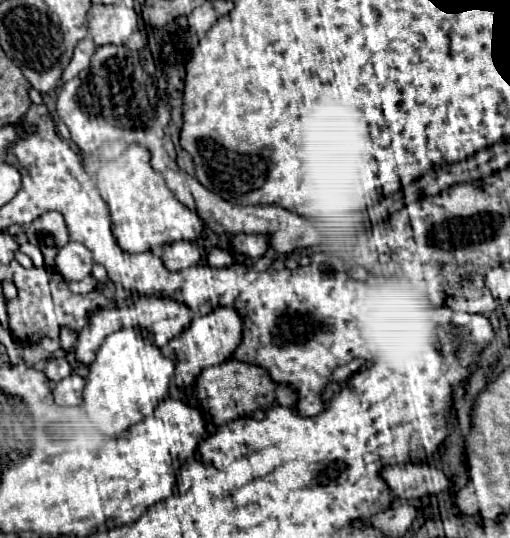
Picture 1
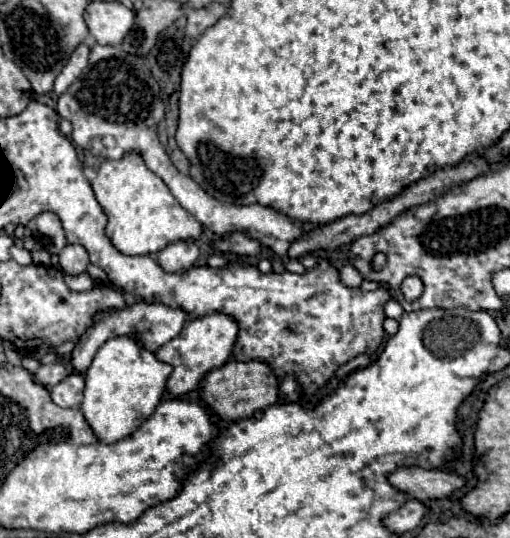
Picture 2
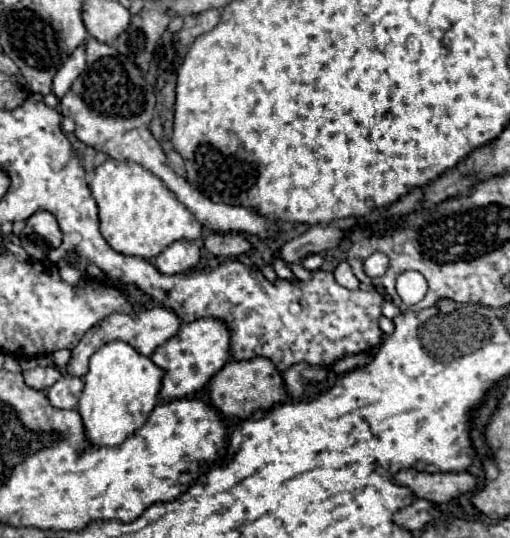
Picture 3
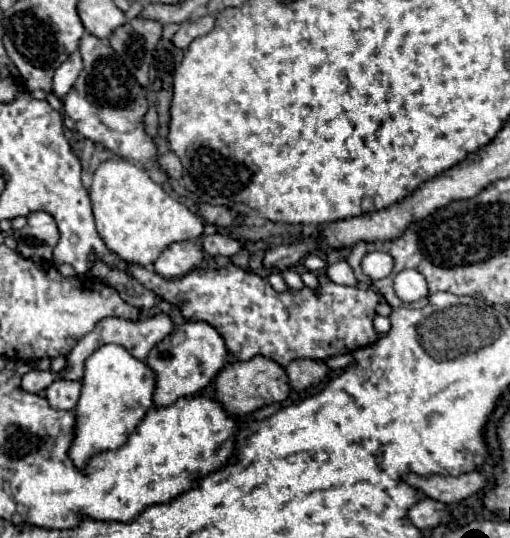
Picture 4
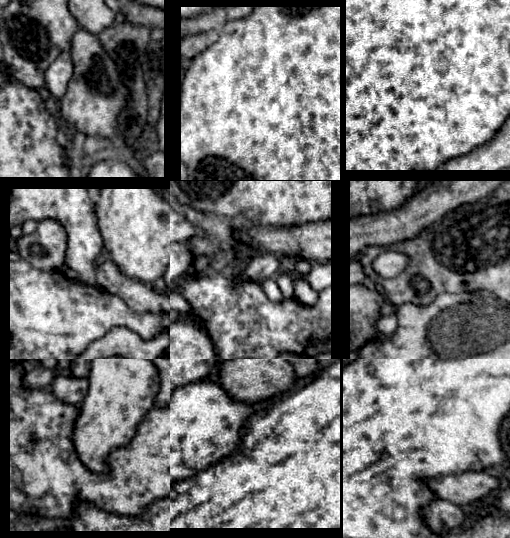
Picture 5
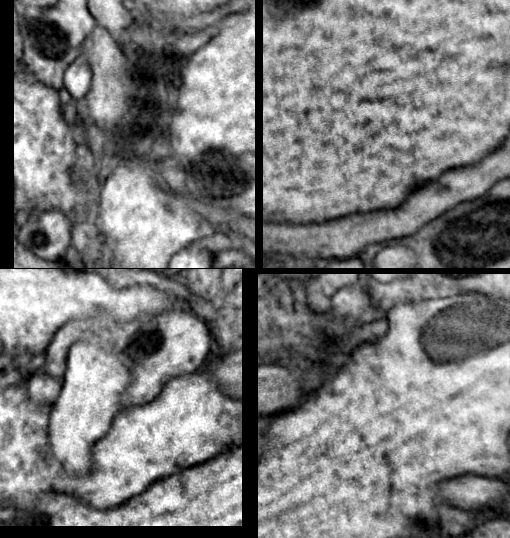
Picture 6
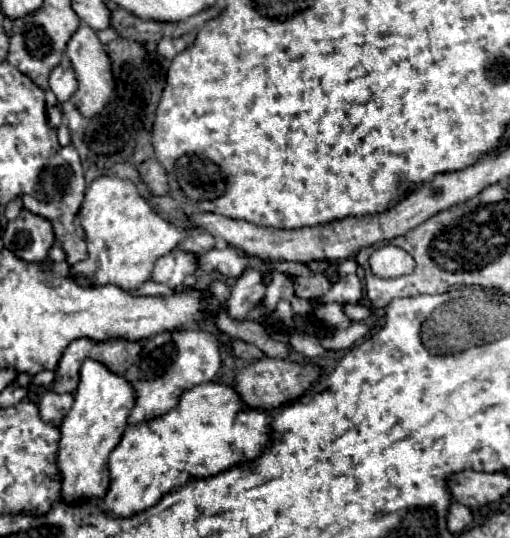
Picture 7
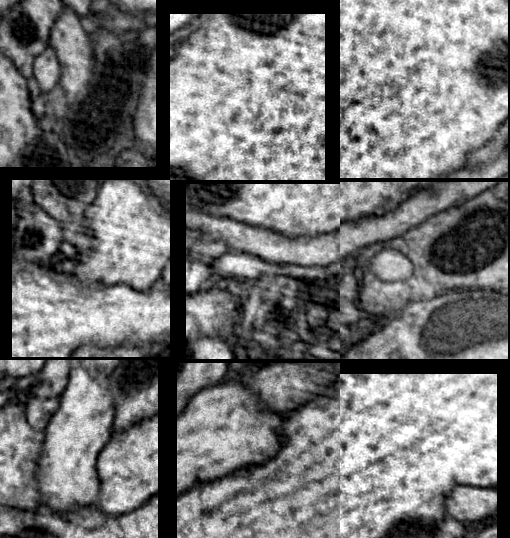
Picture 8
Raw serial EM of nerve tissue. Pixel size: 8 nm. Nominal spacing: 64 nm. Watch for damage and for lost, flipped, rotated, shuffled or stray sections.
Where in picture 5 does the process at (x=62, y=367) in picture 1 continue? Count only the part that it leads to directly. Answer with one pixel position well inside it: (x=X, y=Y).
(x=41, y=377)

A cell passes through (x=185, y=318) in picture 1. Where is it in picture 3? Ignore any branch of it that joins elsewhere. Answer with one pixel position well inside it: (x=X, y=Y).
(x=146, y=330)

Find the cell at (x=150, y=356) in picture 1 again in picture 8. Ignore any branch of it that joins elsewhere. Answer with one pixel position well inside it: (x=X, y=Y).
(x=82, y=426)

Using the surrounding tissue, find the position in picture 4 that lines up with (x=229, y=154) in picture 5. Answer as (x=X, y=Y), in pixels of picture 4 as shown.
(x=218, y=148)

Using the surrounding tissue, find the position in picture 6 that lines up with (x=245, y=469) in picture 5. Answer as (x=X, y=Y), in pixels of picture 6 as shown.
(x=233, y=466)

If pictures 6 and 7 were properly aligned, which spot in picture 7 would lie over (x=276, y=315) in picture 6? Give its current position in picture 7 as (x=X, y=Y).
(x=274, y=310)

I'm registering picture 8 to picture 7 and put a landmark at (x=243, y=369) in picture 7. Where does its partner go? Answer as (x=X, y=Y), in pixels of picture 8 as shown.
(x=250, y=373)

